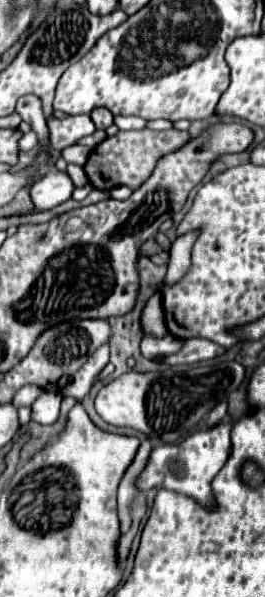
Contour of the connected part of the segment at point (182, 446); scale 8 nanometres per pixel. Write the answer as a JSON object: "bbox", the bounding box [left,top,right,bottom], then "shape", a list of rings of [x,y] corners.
{"bbox":[137,419,233,505],"shape":[[[225,419],[209,429],[199,429],[197,433],[191,433],[179,445],[155,447],[149,457],[149,465],[145,467],[145,471],[141,473],[141,477],[137,481],[137,487],[141,491],[165,487],[165,489],[189,495],[195,501],[199,501],[201,505],[211,505],[213,503],[211,481],[221,471],[221,467],[225,465],[225,461],[229,457],[231,429],[233,429],[233,423],[229,419]]]}

